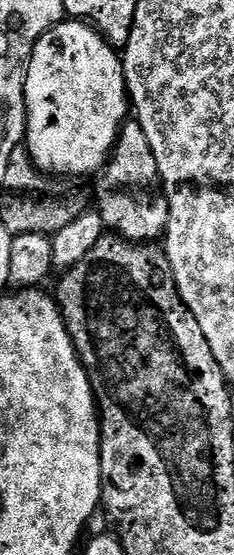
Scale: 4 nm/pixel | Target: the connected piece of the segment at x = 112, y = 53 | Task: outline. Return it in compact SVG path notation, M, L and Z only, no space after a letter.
M61 21L32 46L23 77L26 150L33 165L53 177L95 176L108 161L120 129L130 115L124 64L117 48L83 21Z

